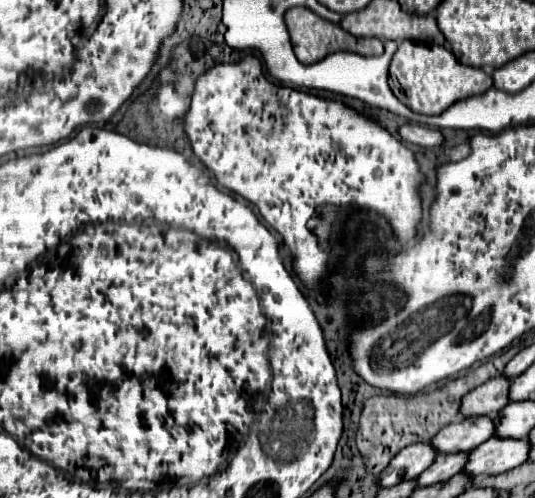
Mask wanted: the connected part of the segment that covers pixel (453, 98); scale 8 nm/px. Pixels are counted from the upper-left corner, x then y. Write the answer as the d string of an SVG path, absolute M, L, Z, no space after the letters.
M405 40L399 44L389 66L389 80L393 90L399 94L399 100L417 114L441 114L451 104L475 94L483 94L493 86L493 78L485 70L463 66L443 46L421 44L415 40Z

